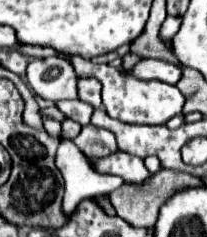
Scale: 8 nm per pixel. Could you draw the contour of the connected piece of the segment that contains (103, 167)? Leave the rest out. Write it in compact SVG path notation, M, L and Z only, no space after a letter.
M117 151L105 159L93 159L93 165L97 172L118 175L126 184L143 185L152 176L152 173L146 169L143 159L127 155L123 151Z

